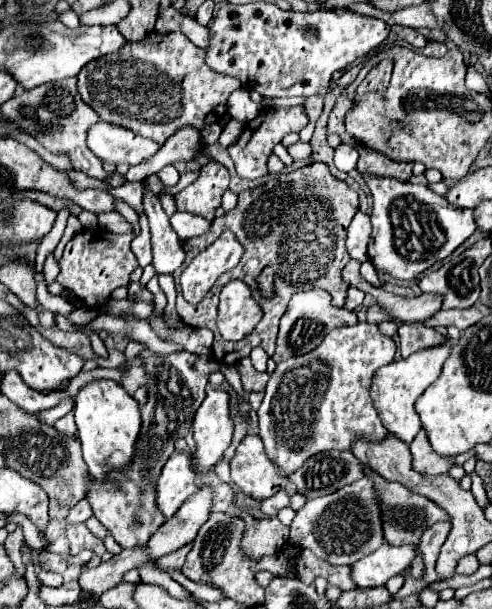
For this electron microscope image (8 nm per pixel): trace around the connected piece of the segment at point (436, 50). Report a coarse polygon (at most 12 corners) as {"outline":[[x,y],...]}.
{"outline":[[428,42],[420,52],[440,58],[446,54],[446,44]]}

